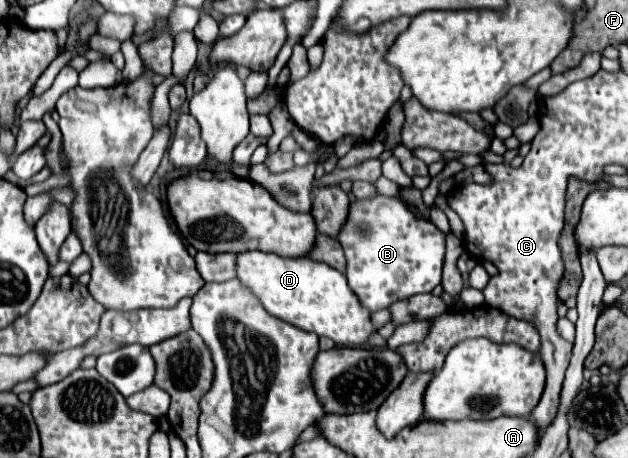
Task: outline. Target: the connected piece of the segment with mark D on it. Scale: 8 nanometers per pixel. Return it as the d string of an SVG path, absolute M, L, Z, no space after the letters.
M256 250L242 252L236 258L236 278L260 300L260 304L264 306L268 314L300 330L326 336L334 340L338 346L362 346L374 330L370 324L370 312L364 312L364 308L360 308L356 294L346 284L346 276L342 272L336 272L336 268L328 268L326 264L320 264L312 258L282 258L276 254L266 254L266 252L256 252Z

